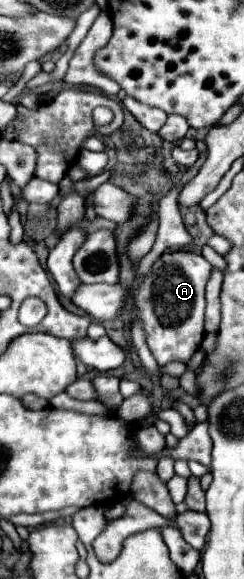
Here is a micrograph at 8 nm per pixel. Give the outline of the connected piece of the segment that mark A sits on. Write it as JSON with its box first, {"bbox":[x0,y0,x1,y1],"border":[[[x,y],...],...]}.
{"bbox":[133,252,213,366],"border":[[[165,252],[151,268],[147,278],[143,280],[141,288],[135,296],[135,310],[133,318],[141,318],[145,322],[147,332],[147,344],[157,360],[159,366],[165,366],[169,362],[189,362],[191,356],[199,350],[203,340],[203,314],[205,314],[205,286],[209,282],[213,266],[197,252]]]}

